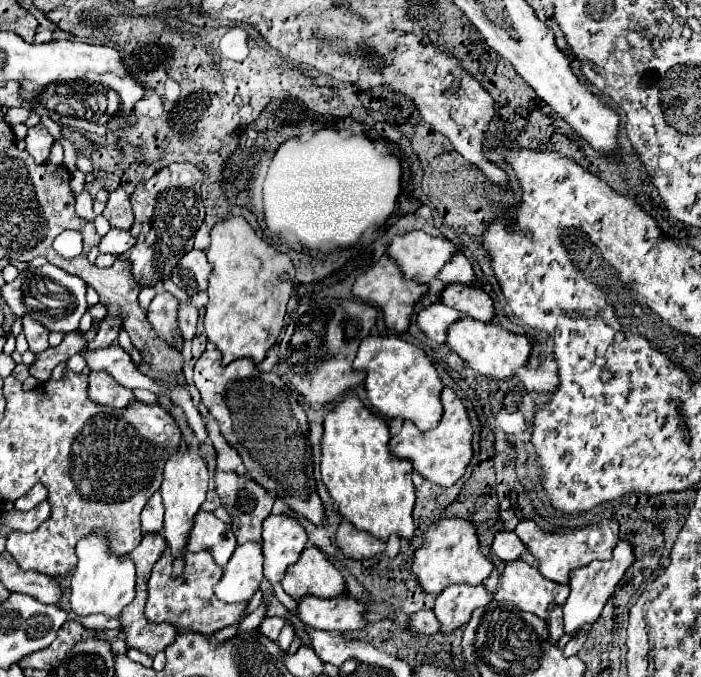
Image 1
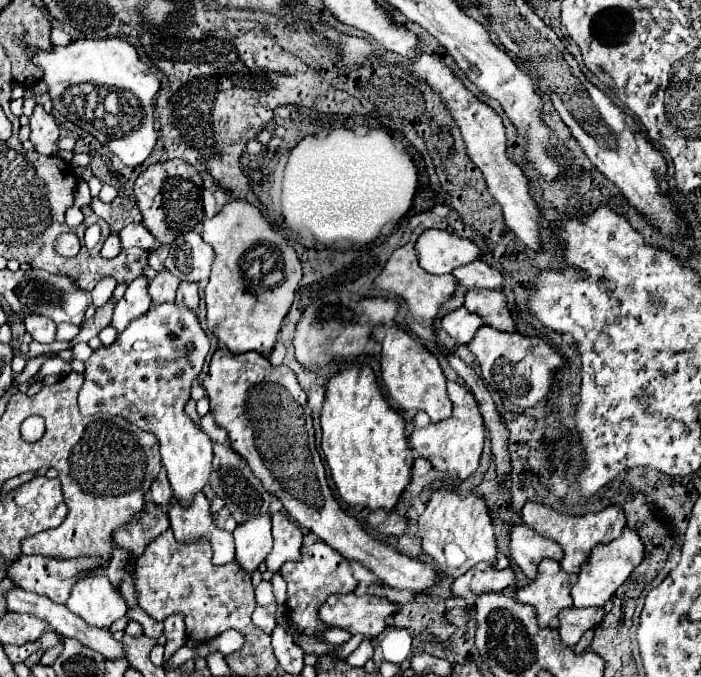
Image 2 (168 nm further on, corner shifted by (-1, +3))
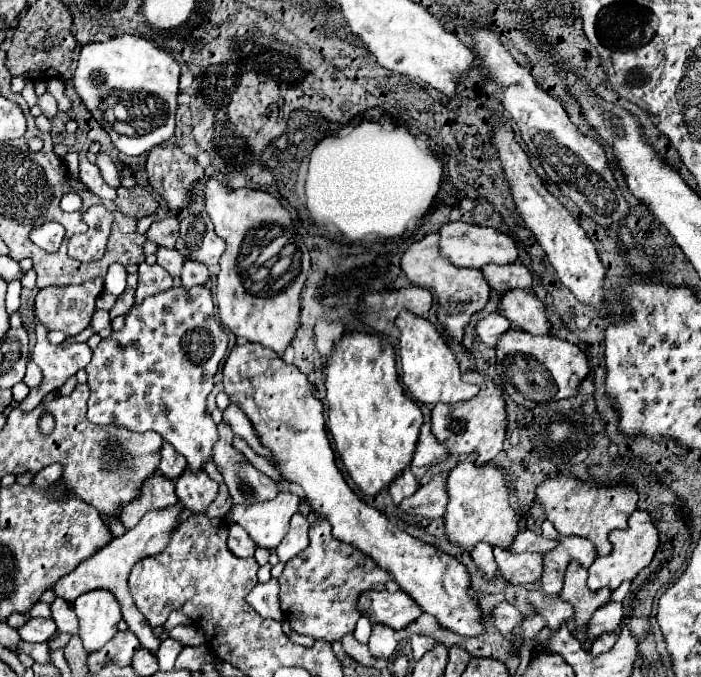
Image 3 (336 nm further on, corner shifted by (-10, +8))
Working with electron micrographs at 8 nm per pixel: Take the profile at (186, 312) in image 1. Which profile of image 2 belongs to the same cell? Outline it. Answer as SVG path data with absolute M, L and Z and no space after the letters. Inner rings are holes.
M180 282L178 292L176 292L176 304L188 306L190 310L198 310L198 284L194 282Z

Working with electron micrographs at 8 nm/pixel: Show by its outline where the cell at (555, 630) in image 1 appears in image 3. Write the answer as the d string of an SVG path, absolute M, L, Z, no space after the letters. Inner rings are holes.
M611 601L595 611L587 629L587 639L595 641L603 633L615 633L621 629L621 623L623 623L623 605Z

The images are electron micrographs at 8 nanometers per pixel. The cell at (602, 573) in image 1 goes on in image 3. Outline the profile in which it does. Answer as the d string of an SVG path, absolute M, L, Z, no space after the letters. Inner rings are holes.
M635 511L629 517L629 527L625 531L613 531L609 535L609 541L613 543L613 551L605 557L597 557L593 561L593 565L589 567L589 579L587 585L591 591L597 591L601 587L611 587L617 589L623 581L633 579L643 567L647 567L659 547L659 531L655 527L655 523L651 521L651 517L645 511Z

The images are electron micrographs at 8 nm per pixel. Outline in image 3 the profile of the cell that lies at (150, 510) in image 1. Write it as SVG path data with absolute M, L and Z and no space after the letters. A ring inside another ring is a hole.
M165 443L161 447L161 465L159 465L159 471L169 477L169 479L177 479L185 467L187 467L187 459L183 459L183 455L179 455L169 443Z

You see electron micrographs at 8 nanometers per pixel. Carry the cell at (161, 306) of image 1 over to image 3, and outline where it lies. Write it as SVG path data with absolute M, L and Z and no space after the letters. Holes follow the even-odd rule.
M159 247L157 249L157 263L167 269L177 281L181 275L181 265L183 265L183 257L179 255L179 251L171 251L167 247Z

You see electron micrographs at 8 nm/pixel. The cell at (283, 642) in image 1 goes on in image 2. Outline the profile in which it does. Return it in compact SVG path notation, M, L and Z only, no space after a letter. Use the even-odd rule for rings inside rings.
M280 572L274 574L274 578L272 578L272 586L274 586L276 604L286 604L286 582L284 582L284 578L282 578Z

